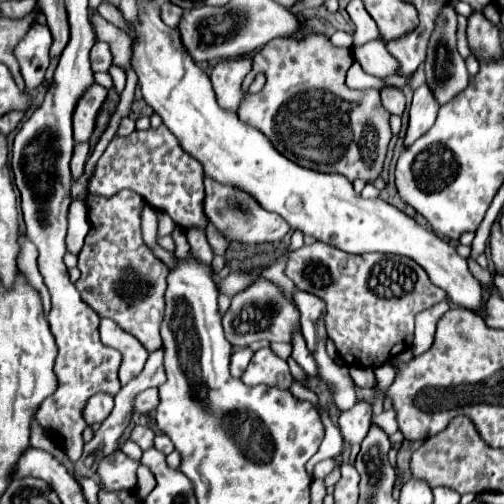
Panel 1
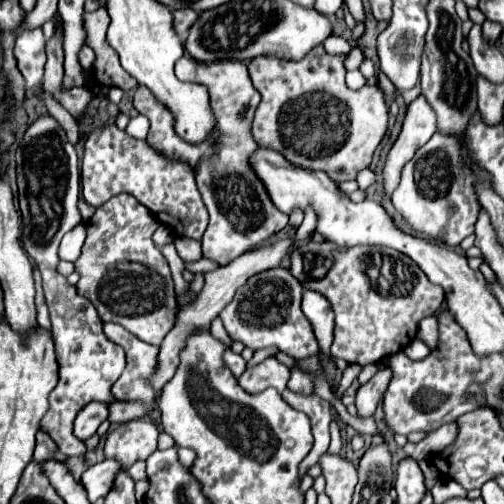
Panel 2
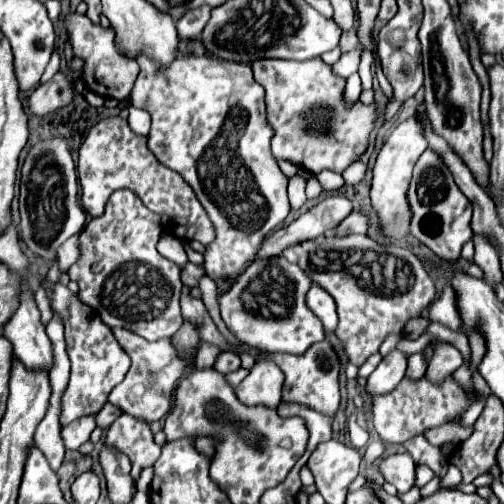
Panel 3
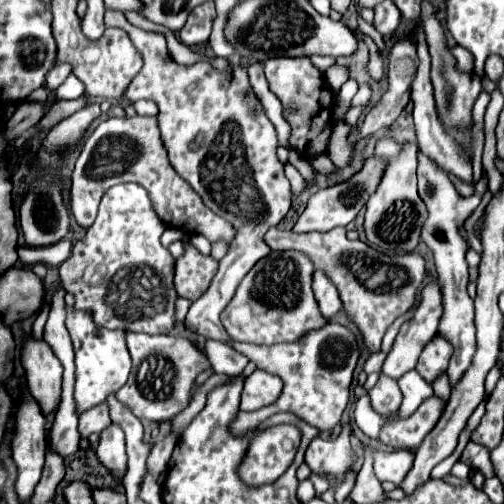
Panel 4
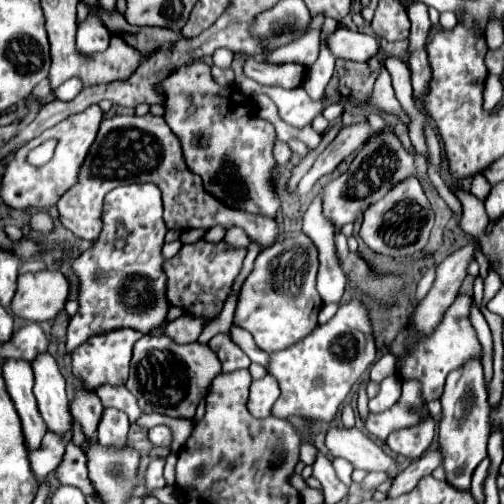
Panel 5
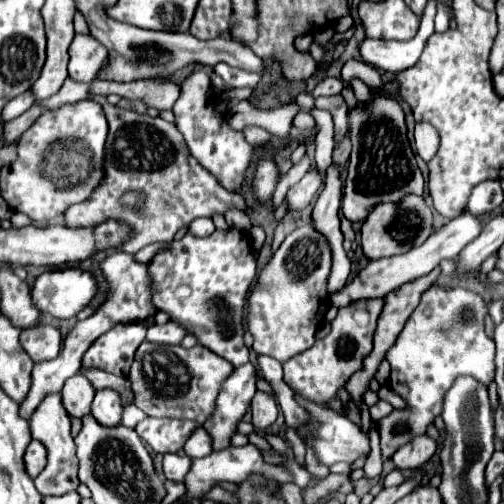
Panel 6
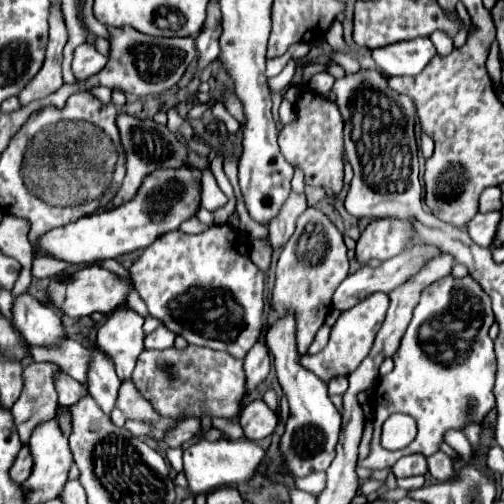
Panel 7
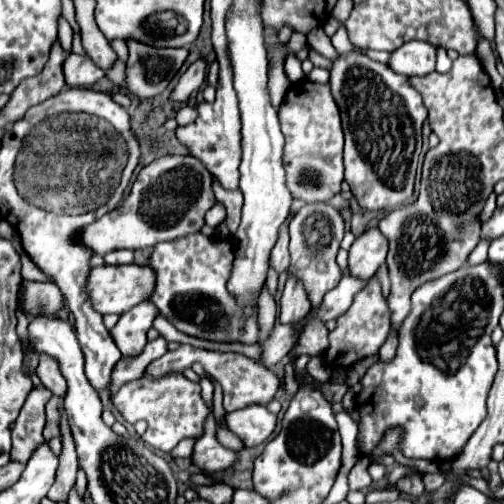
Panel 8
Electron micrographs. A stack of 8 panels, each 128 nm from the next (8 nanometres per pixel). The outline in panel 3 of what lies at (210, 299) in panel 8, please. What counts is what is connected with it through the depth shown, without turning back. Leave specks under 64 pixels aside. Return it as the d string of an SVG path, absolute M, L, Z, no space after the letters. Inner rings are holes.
M188 262L182 270L182 282L188 284L188 286L196 286L200 276L204 276L204 266L196 266L196 264ZM222 352L214 364L214 368L222 374L228 374L238 370L241 366L240 356L236 356L236 352Z

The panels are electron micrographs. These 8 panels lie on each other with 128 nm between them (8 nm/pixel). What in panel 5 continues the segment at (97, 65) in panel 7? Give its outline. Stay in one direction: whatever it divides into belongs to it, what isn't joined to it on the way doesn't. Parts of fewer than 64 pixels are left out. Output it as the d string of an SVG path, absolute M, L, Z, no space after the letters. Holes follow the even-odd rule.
M94 6L88 14L88 18L78 26L78 38L76 38L76 46L82 54L90 56L94 52L102 52L108 48L110 42L110 32L104 26L102 18L100 18L100 8ZM70 78L70 80L66 80L64 84L60 84L60 86L56 88L56 92L52 92L52 94L54 94L56 100L68 102L68 100L74 100L80 90L82 90L82 80L80 80L80 78Z

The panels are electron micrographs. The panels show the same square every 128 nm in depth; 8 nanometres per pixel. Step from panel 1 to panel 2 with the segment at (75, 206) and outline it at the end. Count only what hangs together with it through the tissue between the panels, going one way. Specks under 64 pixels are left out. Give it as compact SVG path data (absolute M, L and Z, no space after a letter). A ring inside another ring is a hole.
M80 222L76 228L72 228L60 244L60 258L62 260L78 260L80 252L82 252L82 244L86 238L86 224Z

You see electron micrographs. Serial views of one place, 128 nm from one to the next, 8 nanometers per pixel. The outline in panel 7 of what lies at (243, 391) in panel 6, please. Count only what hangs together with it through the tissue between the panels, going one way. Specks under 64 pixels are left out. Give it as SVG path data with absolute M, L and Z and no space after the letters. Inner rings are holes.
M264 340L256 342L252 346L252 350L248 352L248 356L244 358L244 376L246 376L246 392L252 394L258 384L268 376L270 372L270 354L268 354L268 346Z

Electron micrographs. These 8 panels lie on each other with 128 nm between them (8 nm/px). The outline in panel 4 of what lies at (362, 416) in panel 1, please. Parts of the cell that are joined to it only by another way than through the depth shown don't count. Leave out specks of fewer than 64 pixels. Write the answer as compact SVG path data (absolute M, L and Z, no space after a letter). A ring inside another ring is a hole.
M432 282L422 290L422 300L414 316L400 326L394 346L382 366L384 376L398 380L416 366L424 344L428 344L428 340L432 340L438 332L440 312L440 288L438 282Z

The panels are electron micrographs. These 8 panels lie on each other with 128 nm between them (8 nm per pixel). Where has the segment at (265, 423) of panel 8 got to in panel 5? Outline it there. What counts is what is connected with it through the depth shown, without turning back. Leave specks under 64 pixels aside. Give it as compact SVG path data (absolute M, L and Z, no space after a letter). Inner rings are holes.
M266 374L260 380L252 380L250 386L250 396L248 396L248 412L254 418L266 418L270 416L270 408L274 406L274 402L280 396L280 388L274 376Z

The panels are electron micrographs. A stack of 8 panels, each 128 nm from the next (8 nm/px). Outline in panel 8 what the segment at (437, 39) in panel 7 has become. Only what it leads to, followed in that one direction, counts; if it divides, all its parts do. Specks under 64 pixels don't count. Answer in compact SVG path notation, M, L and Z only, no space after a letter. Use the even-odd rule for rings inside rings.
M438 47L437 49L437 61L436 71L440 73L446 73L452 67L452 60L447 55L446 49Z

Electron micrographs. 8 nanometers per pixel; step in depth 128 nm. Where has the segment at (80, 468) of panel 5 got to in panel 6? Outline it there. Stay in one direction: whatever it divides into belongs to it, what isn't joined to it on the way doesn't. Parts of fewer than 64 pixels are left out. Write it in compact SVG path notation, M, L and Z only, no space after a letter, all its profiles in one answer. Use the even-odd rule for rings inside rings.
M60 392L46 394L44 400L36 406L36 410L30 418L30 432L32 432L32 438L38 438L48 448L48 464L46 464L44 472L34 480L38 492L42 496L60 496L60 494L66 494L68 490L76 490L80 484L78 458L76 458L74 438L70 436L70 416L68 416L66 408L62 406Z

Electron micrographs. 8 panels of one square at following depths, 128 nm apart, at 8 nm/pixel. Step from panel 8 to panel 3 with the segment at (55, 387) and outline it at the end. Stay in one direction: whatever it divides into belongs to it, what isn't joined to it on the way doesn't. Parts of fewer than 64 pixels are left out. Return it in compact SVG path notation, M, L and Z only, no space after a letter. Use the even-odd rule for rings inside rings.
M104 404L104 408L96 414L96 424L100 426L100 428L108 428L118 416L122 414L122 410L120 408L116 408L114 404Z

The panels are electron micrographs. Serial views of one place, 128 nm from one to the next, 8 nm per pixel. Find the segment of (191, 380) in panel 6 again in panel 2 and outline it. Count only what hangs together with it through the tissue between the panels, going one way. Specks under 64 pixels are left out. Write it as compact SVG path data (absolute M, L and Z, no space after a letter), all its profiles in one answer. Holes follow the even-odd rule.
M106 322L103 331L108 340L122 346L126 352L126 368L112 388L114 396L118 400L152 400L156 392L146 384L146 380L154 372L158 348L138 340L114 322Z

